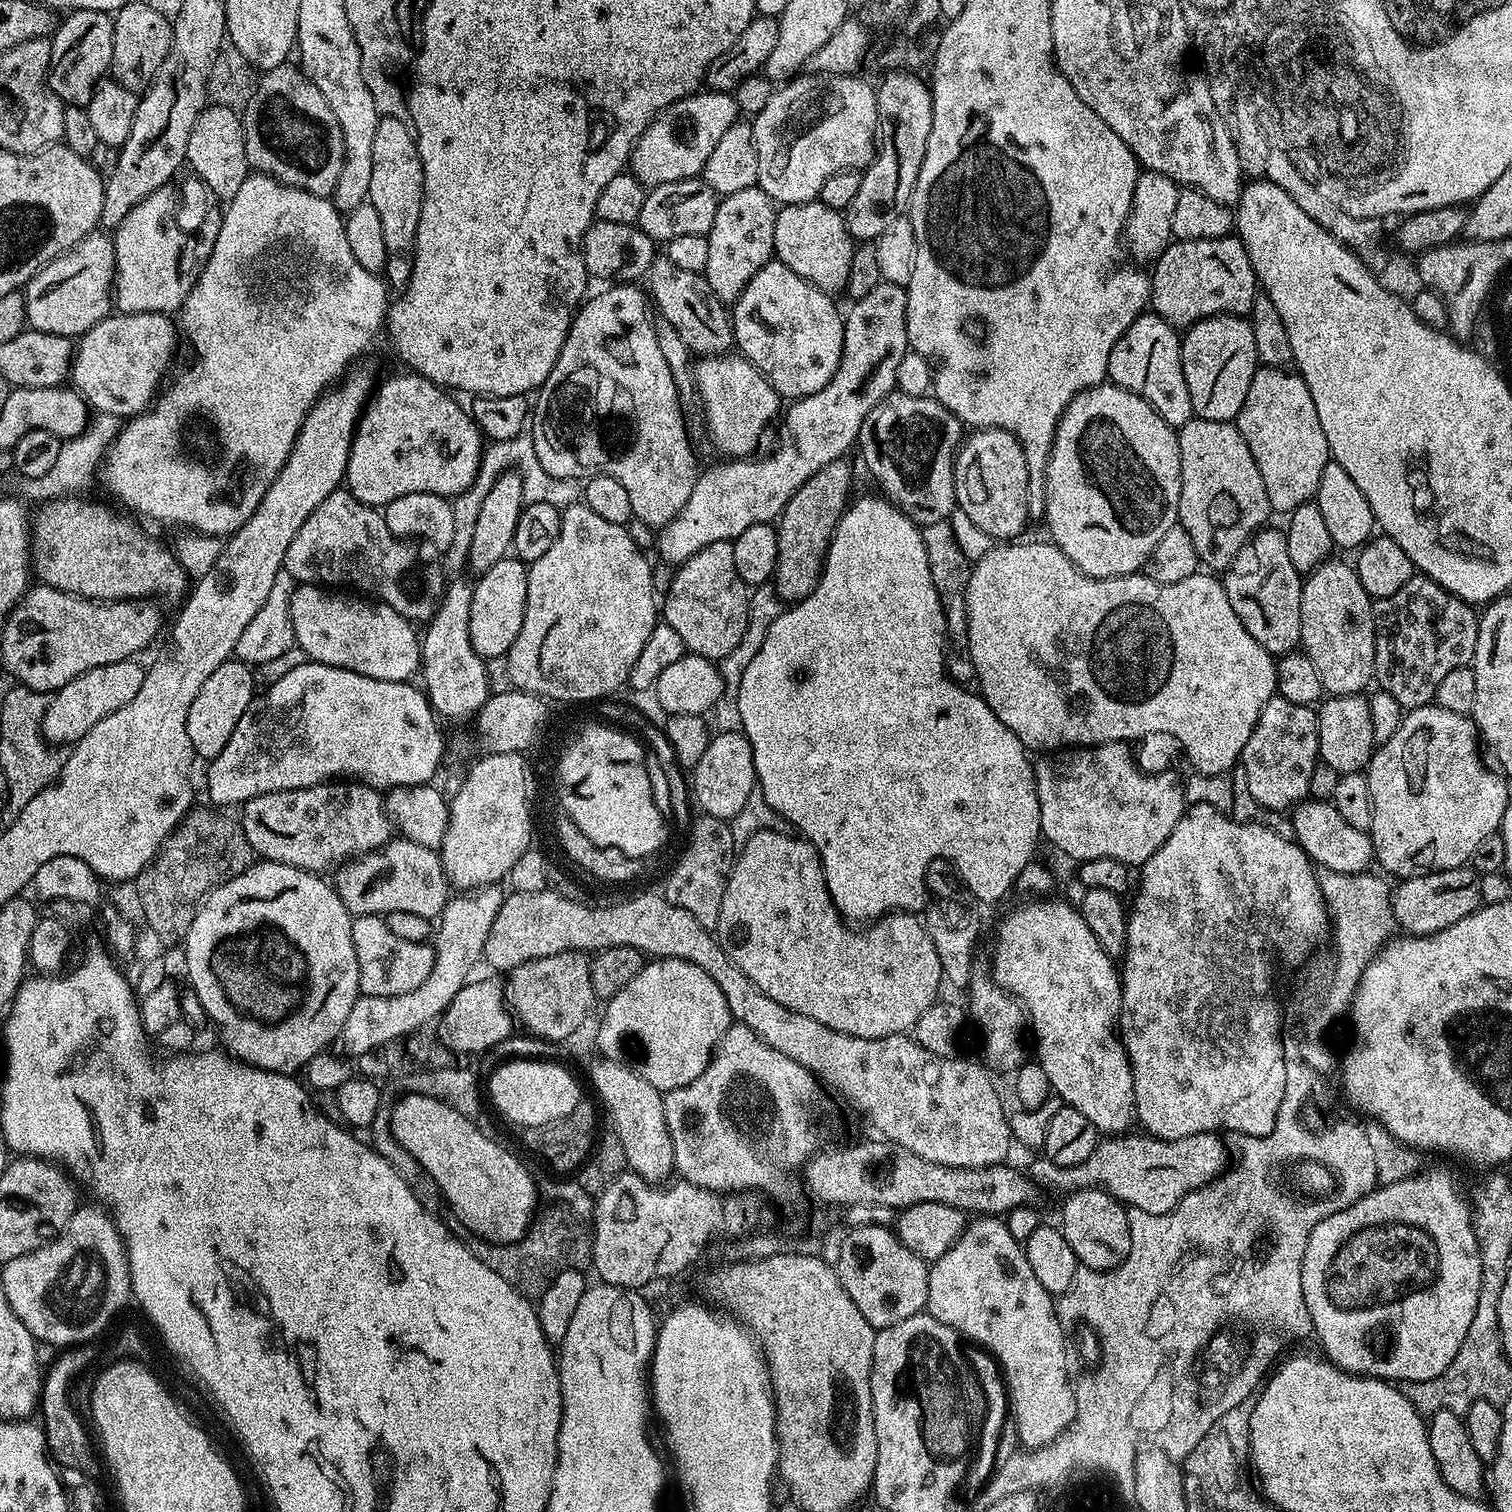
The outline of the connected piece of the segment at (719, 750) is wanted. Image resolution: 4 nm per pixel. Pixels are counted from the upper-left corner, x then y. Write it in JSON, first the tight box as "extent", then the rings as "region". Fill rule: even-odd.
{"extent":[690,731,757,822],"region":[[[717,731],[710,746],[706,746],[702,753],[698,766],[690,772],[690,792],[694,797],[695,807],[703,815],[731,822],[757,788],[754,754],[743,731]]]}

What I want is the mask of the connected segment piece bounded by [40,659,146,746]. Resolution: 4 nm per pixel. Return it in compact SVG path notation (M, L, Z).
M135 659L110 662L106 666L86 670L86 674L59 688L49 699L48 709L42 718L40 732L45 740L53 746L71 746L86 735L90 726L106 718L106 714L114 714L114 710L126 706L126 702L138 694L146 671L143 663L136 663Z

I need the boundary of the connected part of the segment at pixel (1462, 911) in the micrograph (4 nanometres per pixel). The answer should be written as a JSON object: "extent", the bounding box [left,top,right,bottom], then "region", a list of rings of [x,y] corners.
{"extent":[1392,867,1481,936],"region":[[[1472,867],[1451,868],[1440,872],[1427,872],[1399,881],[1392,893],[1392,918],[1410,936],[1429,936],[1446,926],[1454,926],[1481,907],[1480,876]]]}

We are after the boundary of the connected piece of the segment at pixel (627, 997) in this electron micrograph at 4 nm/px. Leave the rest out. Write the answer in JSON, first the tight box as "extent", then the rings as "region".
{"extent":[595,958,734,1093],"region":[[[656,958],[651,962],[645,963],[644,968],[639,972],[628,985],[622,990],[618,990],[618,994],[614,994],[614,998],[607,1001],[604,1005],[604,1017],[601,1020],[600,1033],[595,1043],[601,1048],[603,1055],[610,1060],[618,1060],[621,1064],[627,1064],[639,1074],[646,1082],[650,1082],[650,1086],[660,1089],[661,1093],[669,1092],[671,1088],[684,1088],[690,1082],[694,1082],[694,1078],[698,1078],[698,1074],[702,1074],[712,1061],[712,1055],[720,1044],[720,1039],[726,1034],[726,1030],[734,1023],[730,1014],[730,1006],[726,1006],[726,998],[722,998],[722,990],[718,990],[718,982],[714,982],[714,978],[710,978],[710,974],[706,974],[706,970],[702,970],[698,966],[694,966],[685,960],[669,960],[667,958]]]}

